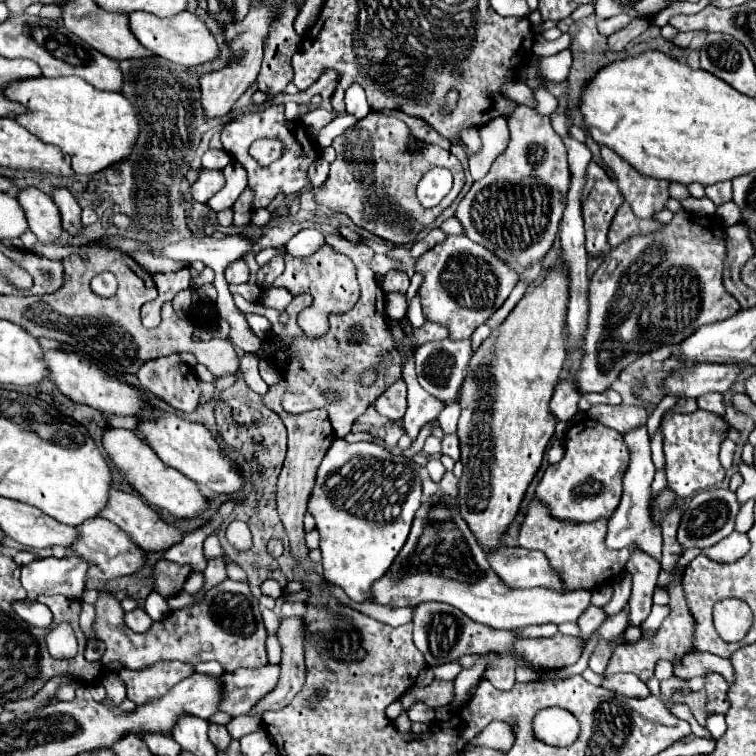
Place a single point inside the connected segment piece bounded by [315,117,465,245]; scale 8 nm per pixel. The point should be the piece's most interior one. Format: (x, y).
(373, 180)

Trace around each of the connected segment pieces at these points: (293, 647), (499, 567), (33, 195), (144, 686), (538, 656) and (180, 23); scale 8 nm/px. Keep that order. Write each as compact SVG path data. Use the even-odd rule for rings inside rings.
M301 617L283 619L277 631L283 655L281 655L281 679L269 695L265 695L253 709L253 713L261 715L265 709L281 709L283 705L291 703L297 691L305 683L305 627Z
M497 547L487 553L491 569L511 589L525 587L555 587L563 591L561 579L551 571L547 557L541 551L519 547Z
M25 187L19 191L17 201L27 215L31 231L39 237L41 243L57 241L63 235L59 209L47 193L37 187Z
M161 661L139 671L131 669L117 671L119 679L127 687L127 699L131 699L135 705L143 705L163 697L163 693L167 693L191 673L193 665L183 665L175 661Z
M557 633L553 637L523 639L515 647L529 663L535 663L539 669L561 669L573 665L579 659L583 639Z
M131 11L129 27L131 27L131 33L135 35L135 39L143 47L147 47L151 53L155 53L167 61L173 61L177 65L191 67L191 65L199 65L199 63L205 63L205 61L217 57L217 43L213 39L213 35L205 27L205 23L189 11L181 11L173 17L157 17L157 15L151 15L145 11Z

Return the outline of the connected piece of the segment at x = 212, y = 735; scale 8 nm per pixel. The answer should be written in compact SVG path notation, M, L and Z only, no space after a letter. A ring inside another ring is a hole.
M209 723L209 739L217 749L227 749L231 735L227 731L225 725L217 725L217 723Z

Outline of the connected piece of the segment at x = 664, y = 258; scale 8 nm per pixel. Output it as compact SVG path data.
M687 211L675 213L673 221L655 235L641 235L639 239L629 239L623 247L611 249L601 267L595 271L589 283L589 329L583 345L583 363L577 373L577 385L581 393L605 391L617 379L617 375L633 363L639 355L657 349L659 345L675 345L687 339L691 331L701 325L717 323L739 311L739 303L731 297L723 283L723 259L725 241L721 231L709 231L709 227L699 227L695 217Z

